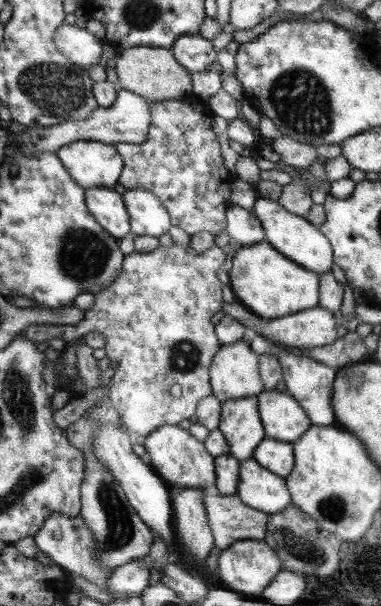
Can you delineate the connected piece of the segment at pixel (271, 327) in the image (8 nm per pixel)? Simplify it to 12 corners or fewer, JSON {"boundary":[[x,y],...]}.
{"boundary":[[239,301],[223,313],[272,343],[311,349],[336,341],[333,312],[319,305],[259,319]]}

